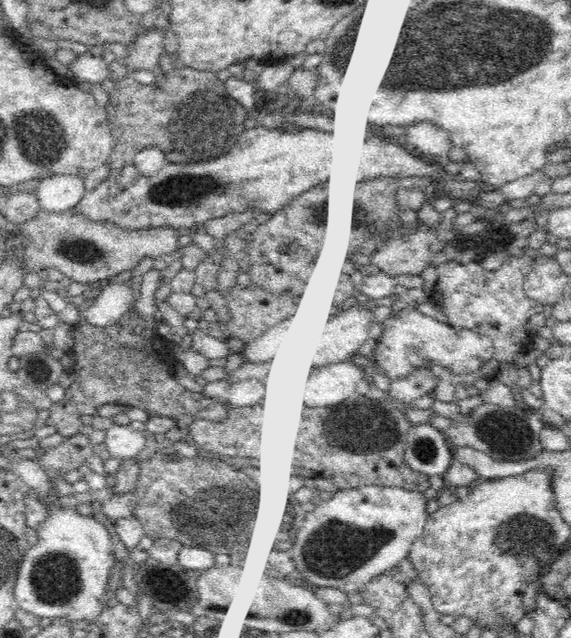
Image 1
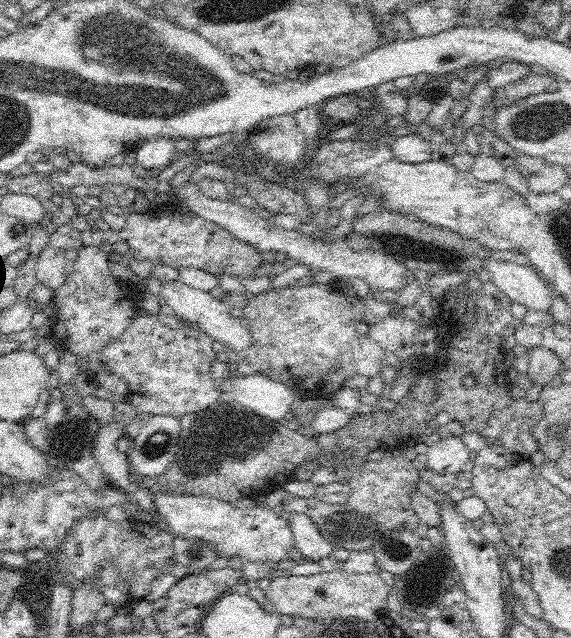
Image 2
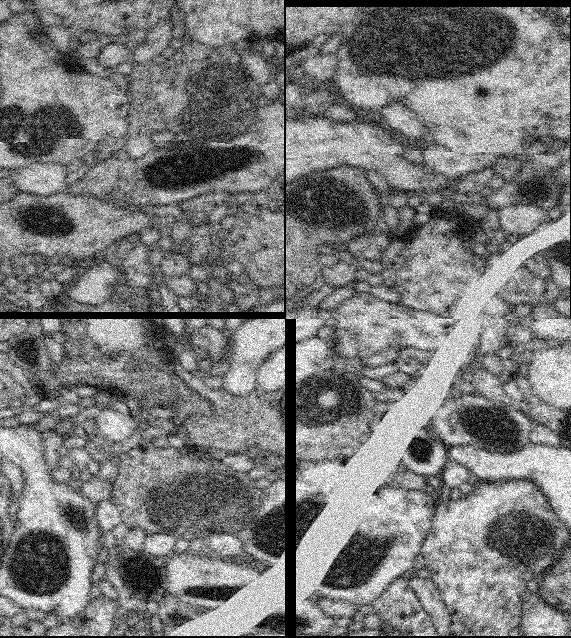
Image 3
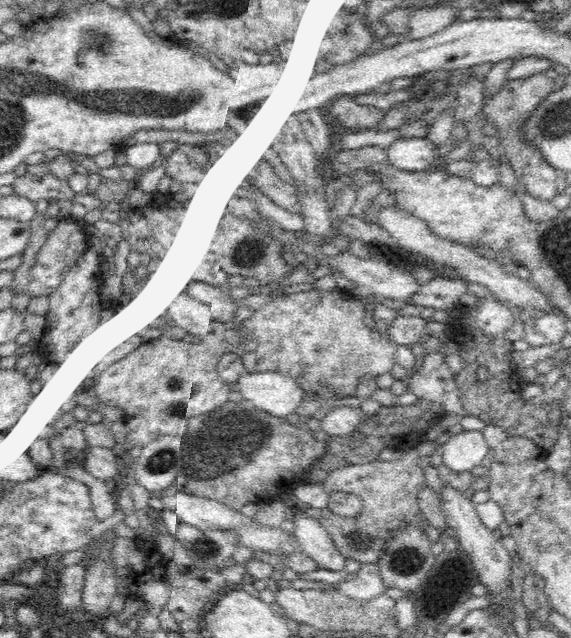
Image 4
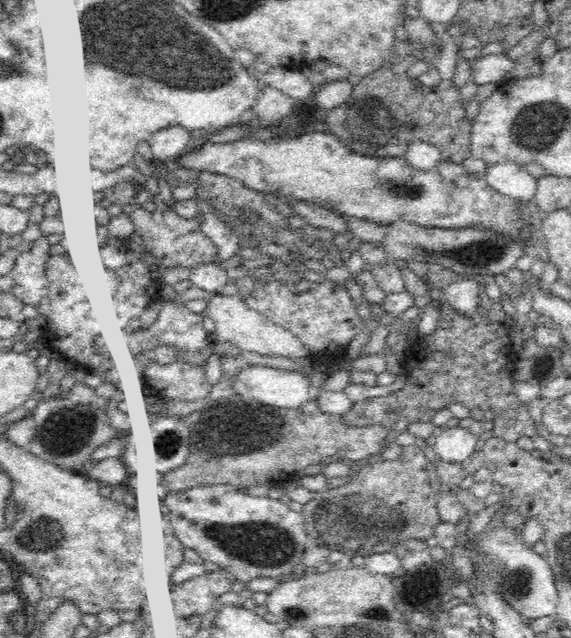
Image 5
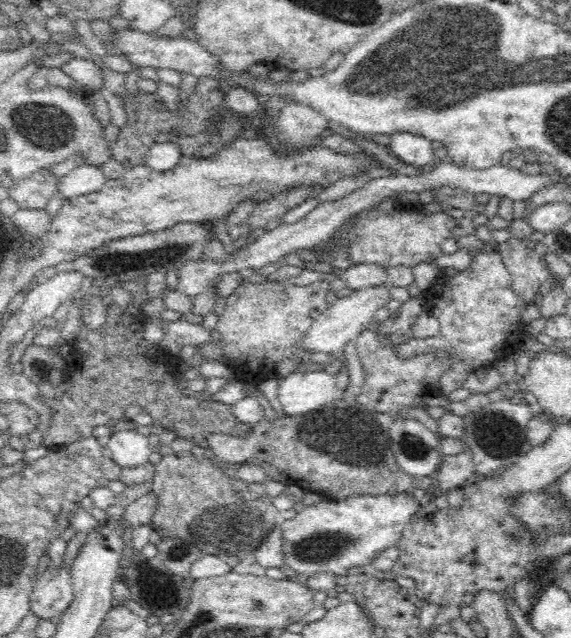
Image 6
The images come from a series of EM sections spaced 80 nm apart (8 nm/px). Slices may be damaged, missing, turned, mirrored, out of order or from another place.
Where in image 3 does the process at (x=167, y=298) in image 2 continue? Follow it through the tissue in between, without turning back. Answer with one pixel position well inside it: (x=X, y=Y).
(x=274, y=326)

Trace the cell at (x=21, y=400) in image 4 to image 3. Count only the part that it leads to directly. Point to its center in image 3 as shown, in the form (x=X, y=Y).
(x=560, y=379)

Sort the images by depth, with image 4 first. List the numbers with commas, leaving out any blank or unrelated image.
4, 2, 6, 5, 1, 3

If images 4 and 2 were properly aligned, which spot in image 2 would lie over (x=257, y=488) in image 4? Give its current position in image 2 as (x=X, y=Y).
(x=249, y=489)

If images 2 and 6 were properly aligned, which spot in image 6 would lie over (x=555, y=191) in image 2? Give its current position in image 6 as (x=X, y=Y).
(x=21, y=202)

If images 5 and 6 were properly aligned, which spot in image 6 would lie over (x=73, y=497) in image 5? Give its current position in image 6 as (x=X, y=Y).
(x=487, y=495)

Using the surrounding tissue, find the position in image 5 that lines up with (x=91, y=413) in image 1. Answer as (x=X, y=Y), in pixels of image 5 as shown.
(x=483, y=415)

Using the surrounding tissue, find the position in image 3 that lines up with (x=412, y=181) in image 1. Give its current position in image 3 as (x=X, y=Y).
(x=369, y=172)

